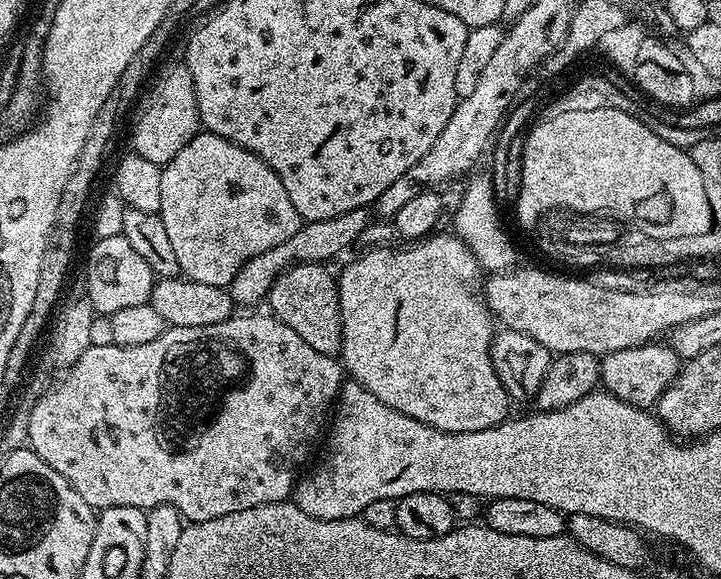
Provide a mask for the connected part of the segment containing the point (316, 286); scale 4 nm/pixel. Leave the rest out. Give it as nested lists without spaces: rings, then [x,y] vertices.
[[[294,264],[287,268],[270,286],[266,297],[271,315],[290,326],[298,338],[318,350],[318,354],[340,356],[342,346],[342,314],[340,285],[337,277],[327,272],[324,264]]]

